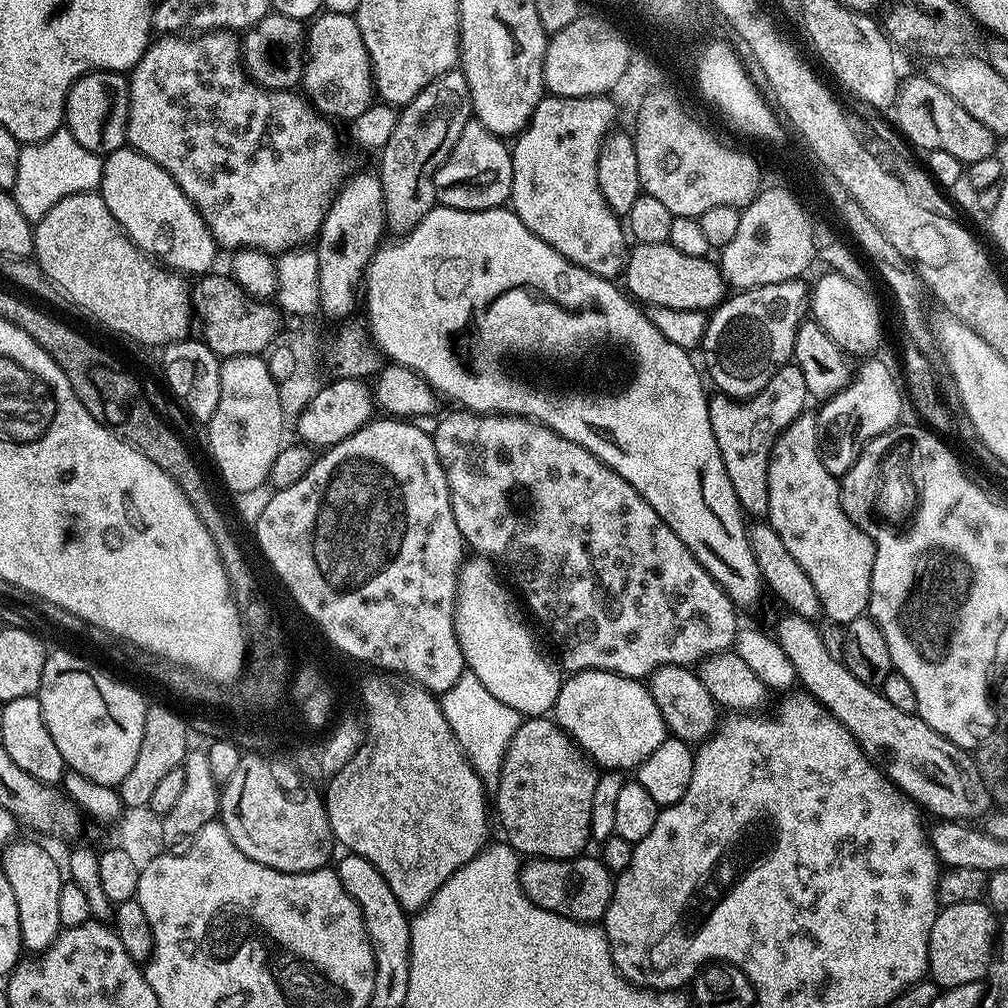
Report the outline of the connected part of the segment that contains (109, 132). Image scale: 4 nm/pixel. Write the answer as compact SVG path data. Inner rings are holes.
M87 72L70 86L64 124L66 131L78 138L81 146L97 154L107 154L125 147L128 139L128 115L130 114L129 77L122 72Z

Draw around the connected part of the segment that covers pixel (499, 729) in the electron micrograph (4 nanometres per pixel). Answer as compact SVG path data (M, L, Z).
M467 670L462 674L462 678L458 678L458 682L454 682L454 686L450 686L450 690L446 690L439 697L439 701L454 738L462 746L464 755L476 773L485 781L495 781L500 775L504 759L508 757L510 742L520 729L520 713L506 706L506 702L498 702L498 698L482 684L481 679Z

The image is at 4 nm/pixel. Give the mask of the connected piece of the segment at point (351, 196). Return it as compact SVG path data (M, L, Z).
M375 171L360 172L343 181L342 187L332 198L332 204L324 214L320 231L314 240L318 258L318 282L320 283L320 307L336 318L344 318L358 304L358 289L362 284L368 259L381 243L380 235L386 232L384 194L382 182Z

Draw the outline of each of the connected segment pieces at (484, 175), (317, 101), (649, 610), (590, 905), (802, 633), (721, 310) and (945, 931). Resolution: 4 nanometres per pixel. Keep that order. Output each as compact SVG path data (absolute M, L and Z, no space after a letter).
M468 120L458 142L454 142L454 150L450 150L446 162L436 171L437 201L445 208L481 212L507 205L511 195L512 153L509 145L486 130L480 120Z
M324 10L307 25L306 55L302 60L303 86L303 95L324 118L337 116L344 122L350 122L374 102L372 63L355 15Z
M452 410L436 424L434 439L438 458L444 467L444 473L452 495L454 522L458 522L458 530L462 534L465 545L472 548L473 553L484 558L491 558L497 565L508 564L512 571L511 583L520 587L519 595L524 595L523 603L528 603L527 611L537 616L548 627L556 648L560 651L559 663L564 663L563 671L585 672L591 668L616 672L619 676L628 676L632 680L651 677L652 673L667 664L695 665L697 662L715 655L716 652L727 652L736 643L737 605L733 604L724 593L724 587L701 566L698 558L684 545L682 538L670 530L668 523L654 511L614 469L606 466L590 450L562 438L554 430L534 420L526 420L522 416L505 416L503 414L477 414L467 410Z
M581 854L570 860L546 860L532 858L523 865L520 881L524 893L548 912L557 912L568 920L581 922L603 921L612 901L614 887L613 873L609 872L603 859L591 860L588 854Z
M784 614L784 617L776 624L774 635L782 646L790 666L796 671L796 679L802 685L809 697L815 700L828 711L850 734L860 743L860 748L868 755L868 759L875 762L882 769L885 776L921 809L930 811L936 818L966 822L970 816L983 817L990 808L990 797L988 787L982 782L980 771L976 765L973 753L960 748L954 742L942 738L922 717L910 712L898 710L898 706L893 706L891 702L886 702L883 691L866 686L866 682L858 682L854 674L846 667L843 659L832 657L830 649L824 645L824 640L820 637L817 625L813 621Z
M803 279L787 280L777 284L767 284L761 288L736 290L716 305L708 316L708 326L704 331L704 364L709 381L717 384L719 391L733 400L747 400L756 396L774 378L779 368L793 359L792 351L796 341L796 332L800 329L801 320L805 319L810 308L810 288Z
M975 900L941 907L934 918L934 926L930 930L928 943L928 972L931 979L940 985L941 989L975 984L983 981L984 975L989 975L994 964L994 949L998 944L998 920L987 903Z

